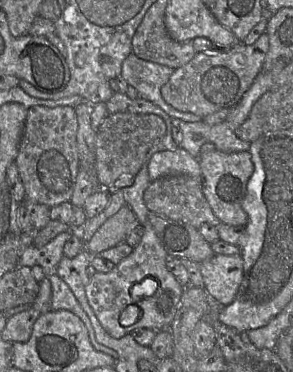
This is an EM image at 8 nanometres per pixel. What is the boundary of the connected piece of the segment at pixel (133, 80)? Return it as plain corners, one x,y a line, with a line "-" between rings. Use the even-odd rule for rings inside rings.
130,54
122,63
121,78
139,93
140,98
160,107
171,118
188,123
204,122
192,113
180,112
167,104
161,96
161,87
167,83
174,69
145,61

